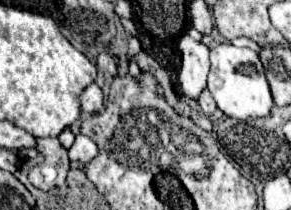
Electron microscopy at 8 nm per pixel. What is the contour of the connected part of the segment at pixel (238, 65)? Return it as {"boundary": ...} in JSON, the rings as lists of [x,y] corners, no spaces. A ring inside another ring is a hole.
{"boundary":[[[229,42],[217,44],[210,50],[210,72],[207,79],[207,87],[213,100],[217,102],[217,108],[237,120],[251,120],[267,116],[273,108],[273,98],[269,84],[265,80],[263,66],[257,58],[257,52],[249,48],[237,48]]]}

